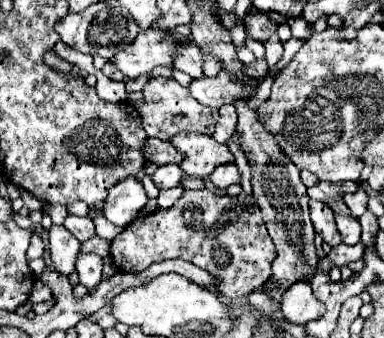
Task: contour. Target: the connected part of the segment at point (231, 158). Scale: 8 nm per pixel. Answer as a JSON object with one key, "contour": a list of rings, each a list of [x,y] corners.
{"contour":[[[177,133],[171,143],[185,153],[181,169],[187,177],[209,177],[217,165],[235,163],[235,155],[227,145],[217,143],[211,135]]]}

